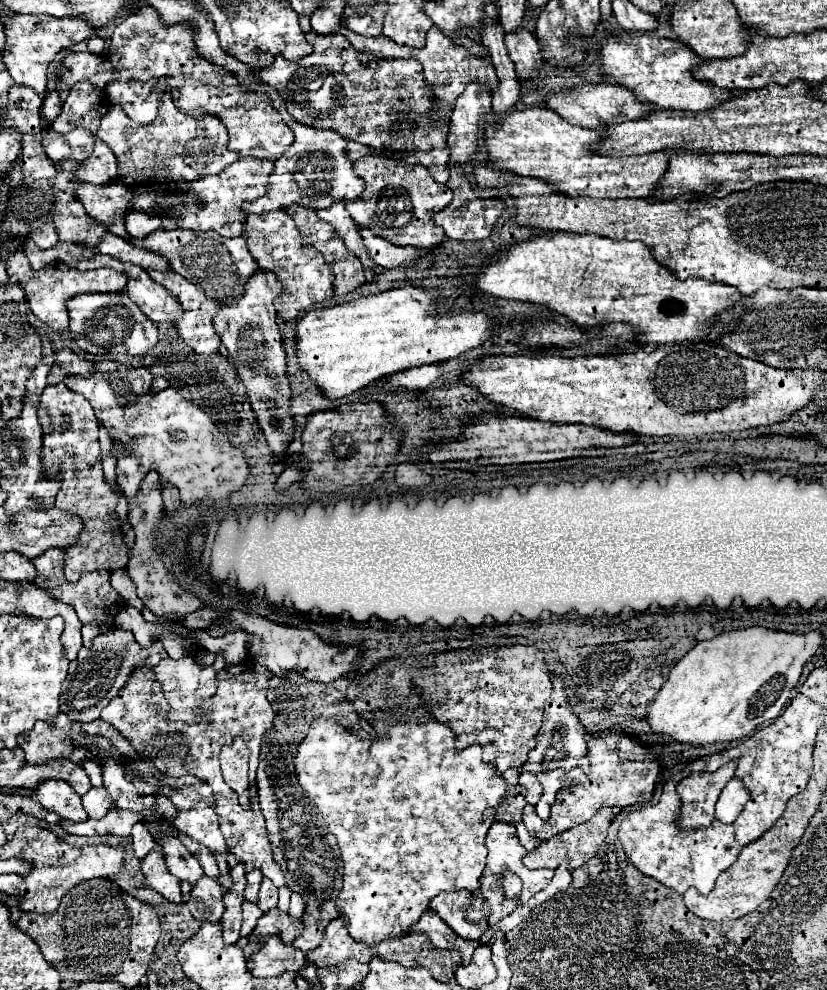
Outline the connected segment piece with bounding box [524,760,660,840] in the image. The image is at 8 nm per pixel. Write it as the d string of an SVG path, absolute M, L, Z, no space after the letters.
M618 760L614 764L608 764L608 762L590 764L588 774L580 766L574 766L562 778L564 782L572 782L572 784L568 788L562 788L556 794L556 800L550 810L550 818L542 820L536 814L534 806L526 806L524 808L524 824L532 836L536 836L540 840L550 840L552 836L590 820L602 806L624 808L624 806L632 806L636 802L650 800L652 792L656 788L656 782L658 782L658 774L660 774L660 768L654 762L638 762L638 760Z

